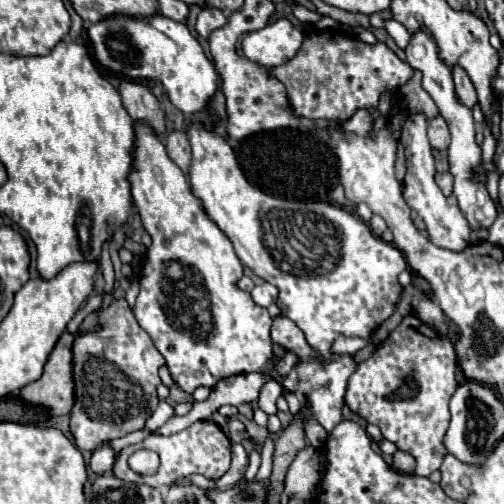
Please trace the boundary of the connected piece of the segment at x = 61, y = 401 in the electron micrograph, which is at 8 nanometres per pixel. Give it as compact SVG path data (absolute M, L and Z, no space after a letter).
M63 334L51 350L39 380L23 386L19 398L31 406L49 410L51 416L63 416L73 406L73 380L71 380L71 344L75 334Z

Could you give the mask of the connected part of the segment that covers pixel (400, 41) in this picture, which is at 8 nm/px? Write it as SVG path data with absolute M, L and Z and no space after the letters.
M387 20L385 22L385 30L389 32L389 36L395 40L395 44L405 50L407 48L407 40L411 40L411 34L403 28L403 24L399 24L397 20Z

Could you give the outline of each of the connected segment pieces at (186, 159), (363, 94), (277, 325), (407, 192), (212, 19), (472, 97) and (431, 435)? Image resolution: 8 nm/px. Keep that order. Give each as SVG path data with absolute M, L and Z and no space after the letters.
M171 132L165 140L165 146L167 146L167 154L169 158L185 172L189 174L189 168L191 168L191 146L189 146L189 140L185 136L185 132Z
M319 32L305 36L299 52L287 64L271 68L285 84L297 116L329 118L343 122L357 108L371 108L377 116L377 100L385 90L397 90L413 76L413 68L399 60L385 44L369 46L339 32Z
M277 316L273 320L273 328L271 328L271 338L275 344L281 344L285 350L295 352L301 360L305 358L321 358L305 340L303 332L299 330L299 326L295 322L291 322L287 316Z
M423 112L411 114L409 120L403 126L401 142L405 144L405 156L407 156L407 174L405 174L405 188L403 196L407 204L423 218L427 224L429 238L435 246L447 248L447 250L463 250L463 246L469 244L469 238L463 238L463 214L459 206L447 204L447 198L435 184L435 164L433 164L433 154L431 154L431 144L427 140L427 116Z
M203 8L197 16L197 26L195 30L199 32L201 38L209 38L209 34L215 30L215 28L221 28L223 24L227 24L227 16L221 12L221 10L215 10L215 8Z
M455 68L455 72L453 72L453 80L455 80L455 92L457 92L461 104L465 104L467 108L473 110L473 108L477 106L479 100L477 100L477 92L475 92L471 80L467 78L467 74L465 74L461 68Z
M405 316L401 324L389 334L385 342L377 346L377 350L361 364L357 364L355 372L347 382L345 404L353 414L359 414L367 424L375 424L381 428L383 436L393 442L399 450L409 452L417 462L417 476L429 476L439 470L447 448L443 446L443 436L449 426L449 400L459 384L457 380L457 356L449 338L439 336L435 330L417 320L417 328L411 326L413 316Z

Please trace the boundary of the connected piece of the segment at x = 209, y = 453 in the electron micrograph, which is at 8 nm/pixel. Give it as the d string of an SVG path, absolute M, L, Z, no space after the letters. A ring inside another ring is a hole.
M199 420L199 422L191 424L189 428L185 428L179 434L173 434L173 436L155 436L155 434L151 434L141 444L133 444L133 446L121 450L117 460L115 460L113 474L117 478L121 478L121 480L127 480L127 482L147 484L151 488L165 490L173 482L177 482L179 478L185 478L185 476L191 476L191 474L203 474L207 478L219 478L221 474L227 472L229 462L231 462L231 442L229 442L229 438L223 434L223 430L217 424L207 422L207 420ZM141 448L149 448L149 450L153 450L153 452L157 452L161 456L161 466L159 466L157 474L143 476L143 474L137 474L137 472L133 472L129 468L129 464L127 464L129 456L133 452L141 450Z

